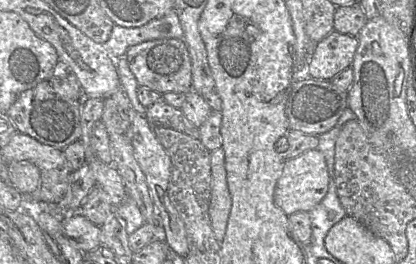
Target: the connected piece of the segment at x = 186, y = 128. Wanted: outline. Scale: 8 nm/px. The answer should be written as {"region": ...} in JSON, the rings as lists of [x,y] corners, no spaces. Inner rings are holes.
{"region":[[[164,99],[147,107],[146,118],[153,126],[163,126],[199,139],[200,131],[191,123],[180,108],[167,104]]]}

